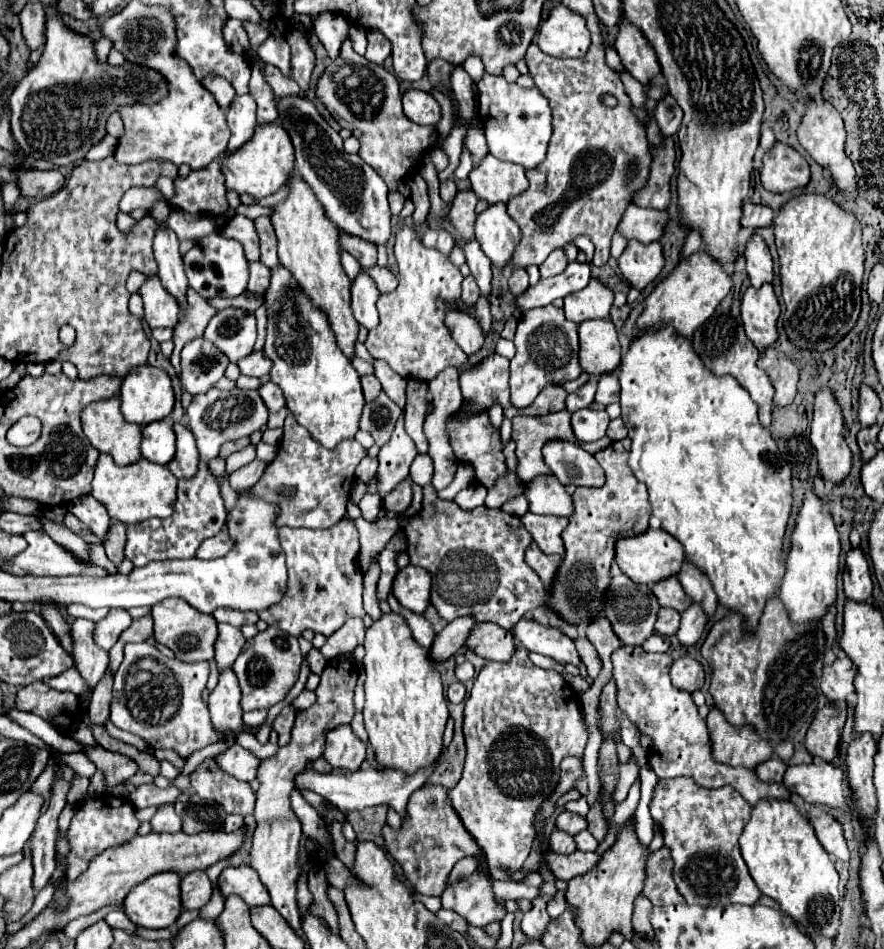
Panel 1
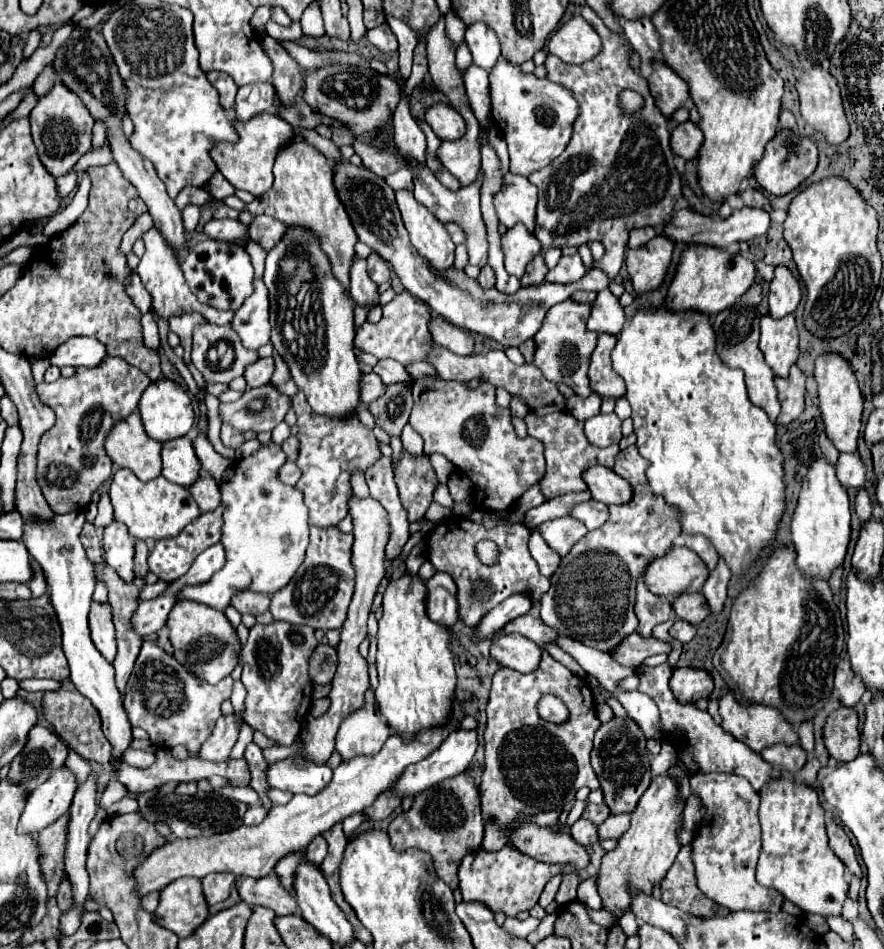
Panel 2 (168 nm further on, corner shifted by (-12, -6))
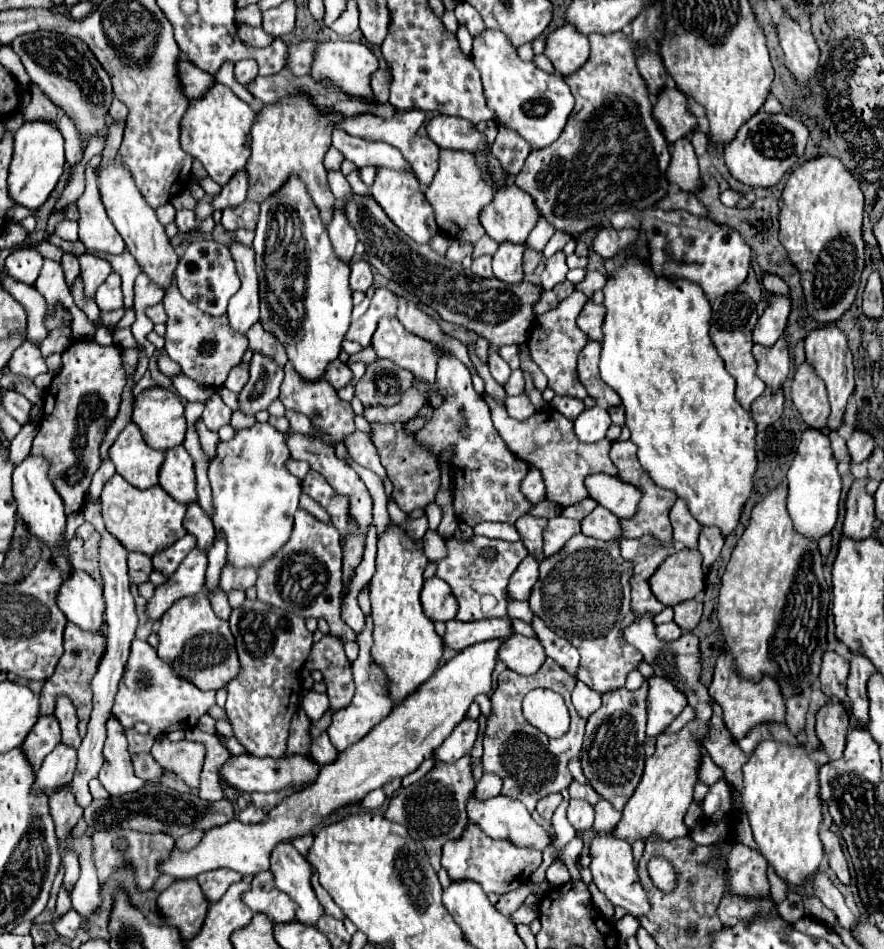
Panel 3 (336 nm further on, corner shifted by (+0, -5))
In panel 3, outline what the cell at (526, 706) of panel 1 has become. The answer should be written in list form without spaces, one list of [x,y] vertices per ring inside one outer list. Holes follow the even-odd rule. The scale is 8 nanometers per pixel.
[[[546,658],[542,668],[532,676],[520,676],[520,674],[506,668],[498,676],[498,686],[490,698],[494,714],[486,722],[484,756],[482,756],[484,772],[498,774],[504,780],[502,792],[512,792],[512,796],[516,796],[530,812],[534,812],[536,802],[540,798],[544,798],[552,792],[562,792],[572,782],[572,774],[568,770],[568,760],[572,756],[580,754],[584,726],[586,726],[586,720],[578,716],[578,712],[574,710],[574,706],[570,702],[570,694],[572,694],[576,682],[578,680],[574,674],[566,672],[552,658]],[[534,688],[550,688],[550,690],[556,690],[558,694],[564,696],[566,706],[570,710],[572,724],[570,724],[570,730],[562,738],[556,738],[556,740],[548,738],[546,734],[542,734],[538,728],[534,728],[524,718],[522,700]]]

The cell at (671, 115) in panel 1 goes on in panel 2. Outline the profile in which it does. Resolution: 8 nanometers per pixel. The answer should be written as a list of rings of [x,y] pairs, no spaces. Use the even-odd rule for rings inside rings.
[[[684,121],[672,131],[670,143],[672,143],[674,155],[678,155],[682,159],[696,159],[700,143],[702,143],[700,129],[692,121]]]

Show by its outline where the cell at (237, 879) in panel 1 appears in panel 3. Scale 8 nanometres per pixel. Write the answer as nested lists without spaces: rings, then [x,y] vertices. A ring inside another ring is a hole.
[[[270,870],[254,876],[250,890],[244,894],[244,904],[256,912],[266,914],[276,924],[288,924],[296,920],[296,904],[288,894],[280,892],[274,886],[274,876]]]

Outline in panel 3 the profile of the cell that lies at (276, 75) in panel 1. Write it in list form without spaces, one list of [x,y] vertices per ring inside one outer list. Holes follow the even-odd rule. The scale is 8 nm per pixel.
[[[330,148],[328,154],[326,154],[326,158],[324,158],[324,166],[326,166],[328,172],[330,170],[340,170],[342,160],[344,160],[344,156],[340,156],[340,152],[336,152],[336,148]]]

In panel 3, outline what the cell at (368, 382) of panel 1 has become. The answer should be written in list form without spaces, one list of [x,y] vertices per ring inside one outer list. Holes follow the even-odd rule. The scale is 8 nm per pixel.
[[[332,360],[324,372],[324,380],[328,380],[336,390],[344,388],[352,380],[352,370],[342,360]]]

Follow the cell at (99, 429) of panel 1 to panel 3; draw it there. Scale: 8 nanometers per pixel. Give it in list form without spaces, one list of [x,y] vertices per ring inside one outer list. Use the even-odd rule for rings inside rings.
[[[130,422],[110,448],[116,472],[134,488],[146,490],[158,484],[158,472],[164,464],[164,452],[148,448],[140,428]]]

